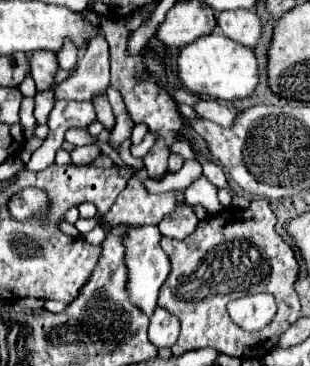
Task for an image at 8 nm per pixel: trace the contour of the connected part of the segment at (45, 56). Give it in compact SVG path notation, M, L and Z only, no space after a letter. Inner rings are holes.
M34 51L28 57L28 63L30 63L30 75L36 81L36 89L38 91L48 89L52 85L54 73L58 71L54 53L52 51Z

